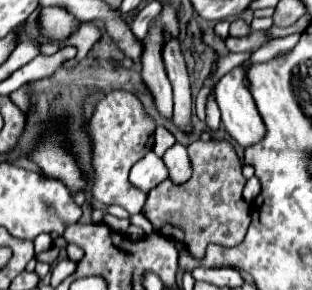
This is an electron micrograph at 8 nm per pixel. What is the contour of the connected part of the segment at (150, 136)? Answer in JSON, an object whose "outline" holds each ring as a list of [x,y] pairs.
{"outline":[[[112,91],[104,95],[90,119],[90,135],[94,139],[94,173],[96,183],[92,195],[102,205],[120,205],[128,213],[140,213],[144,197],[128,181],[128,173],[136,161],[140,161],[154,145],[155,123],[142,109],[142,103],[128,91]]]}

